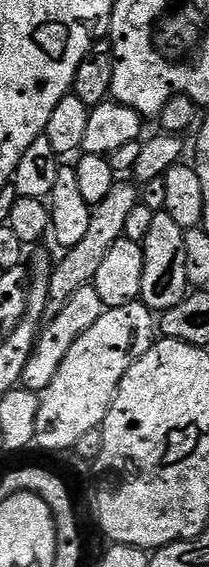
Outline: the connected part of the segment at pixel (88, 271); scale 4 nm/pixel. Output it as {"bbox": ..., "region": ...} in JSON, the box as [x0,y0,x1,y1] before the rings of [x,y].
{"bbox":[47,181,138,316],"region":[[[118,181],[114,184],[104,200],[97,207],[92,208],[90,230],[86,233],[86,237],[82,237],[82,241],[78,241],[78,245],[67,248],[65,255],[68,256],[61,263],[59,260],[53,266],[50,277],[50,293],[48,294],[47,314],[49,316],[62,313],[62,309],[68,304],[70,297],[74,297],[74,293],[78,293],[78,289],[91,284],[92,278],[102,266],[102,257],[106,257],[110,245],[114,245],[114,241],[124,238],[126,221],[138,202],[138,187],[135,182],[132,183]]]}

